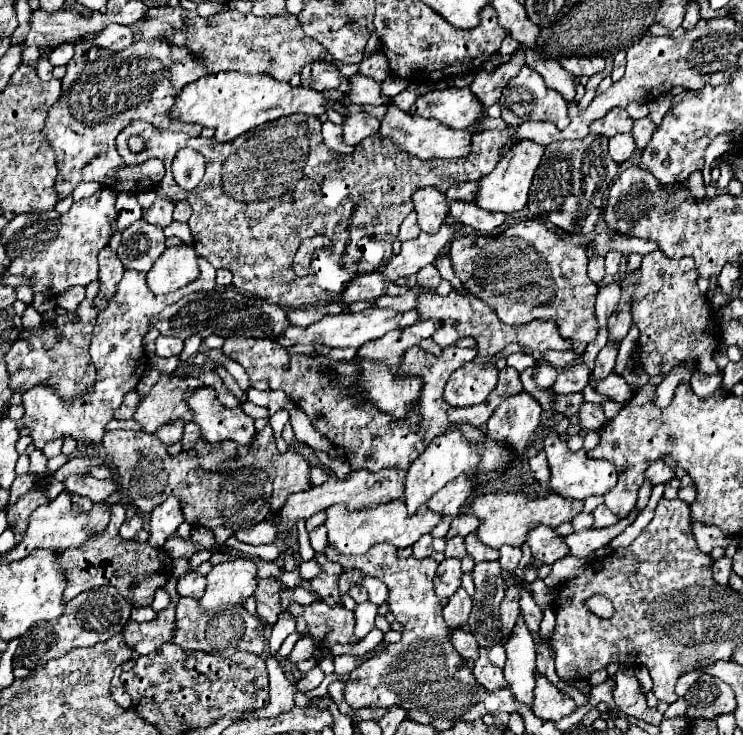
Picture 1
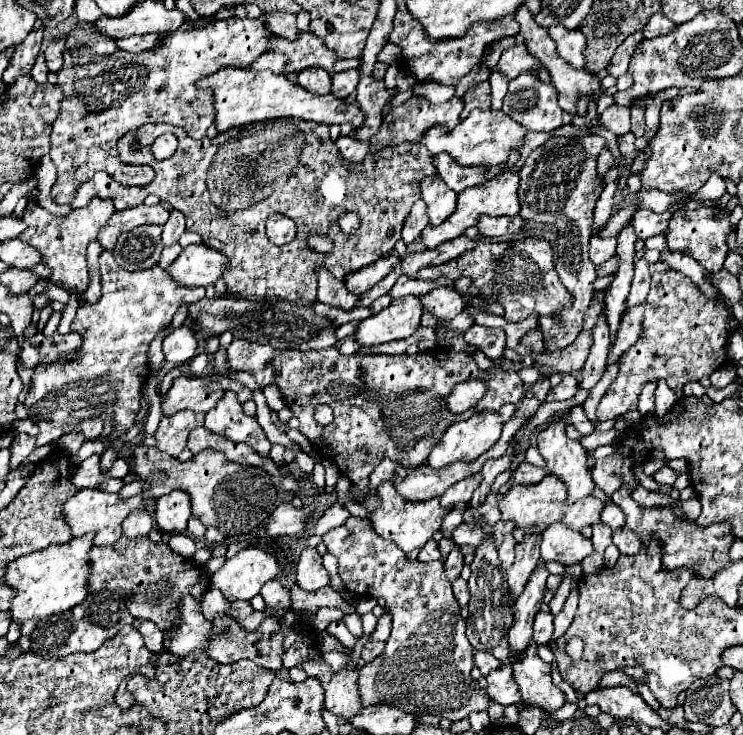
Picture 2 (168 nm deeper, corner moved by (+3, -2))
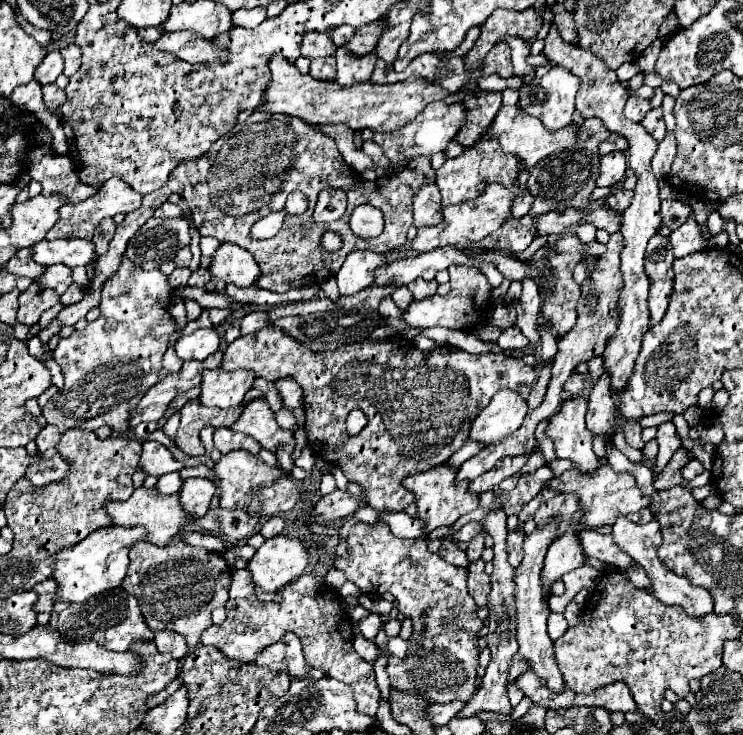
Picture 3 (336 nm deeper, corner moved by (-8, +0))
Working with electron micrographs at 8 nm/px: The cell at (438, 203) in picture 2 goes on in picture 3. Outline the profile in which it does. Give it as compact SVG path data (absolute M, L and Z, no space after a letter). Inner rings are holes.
M480 137L470 149L466 149L466 153L462 157L456 159L448 159L438 171L436 171L436 185L440 189L442 195L442 205L456 205L456 203L464 203L464 201L472 201L476 199L486 183L502 183L502 185L510 185L514 179L518 179L518 171L520 171L522 163L516 157L504 157L504 153L500 153L500 147L496 145L496 141L484 141L484 137Z

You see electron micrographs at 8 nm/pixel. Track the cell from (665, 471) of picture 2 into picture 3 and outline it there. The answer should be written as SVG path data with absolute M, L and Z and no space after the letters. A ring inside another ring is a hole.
M690 459L684 467L682 467L682 477L686 479L686 481L692 481L696 475L700 475L704 471L704 465L698 461L698 459Z

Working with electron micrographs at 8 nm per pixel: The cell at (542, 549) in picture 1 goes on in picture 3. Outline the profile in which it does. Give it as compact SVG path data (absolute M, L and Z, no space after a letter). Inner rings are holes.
M592 529L578 531L578 541L586 557L596 557L608 565L616 565L620 569L628 567L632 559L614 543L612 535L602 535Z

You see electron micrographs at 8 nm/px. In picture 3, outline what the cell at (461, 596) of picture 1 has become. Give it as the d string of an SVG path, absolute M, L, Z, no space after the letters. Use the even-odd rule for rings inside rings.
M478 559L468 567L468 593L476 601L476 605L486 605L490 593L490 577L484 573L484 561Z

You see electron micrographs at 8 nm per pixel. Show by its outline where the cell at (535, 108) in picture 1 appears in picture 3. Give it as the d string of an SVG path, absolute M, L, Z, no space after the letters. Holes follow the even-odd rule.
M552 67L542 79L532 79L528 85L522 85L518 89L520 93L520 101L518 107L522 107L528 115L538 117L546 129L556 131L562 127L568 127L574 121L574 97L580 89L580 79L572 73L568 73L568 69L564 67Z

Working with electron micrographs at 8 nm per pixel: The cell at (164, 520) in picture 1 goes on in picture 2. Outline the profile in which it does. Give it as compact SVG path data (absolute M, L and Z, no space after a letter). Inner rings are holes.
M171 491L169 495L159 497L157 501L157 525L165 533L183 533L187 529L187 521L191 517L191 503L187 491Z

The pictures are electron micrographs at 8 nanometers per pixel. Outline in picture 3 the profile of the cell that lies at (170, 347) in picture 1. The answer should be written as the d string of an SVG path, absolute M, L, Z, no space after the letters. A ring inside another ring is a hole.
M196 329L192 335L184 335L174 343L174 351L180 359L204 361L208 355L216 353L220 345L220 335L216 329Z

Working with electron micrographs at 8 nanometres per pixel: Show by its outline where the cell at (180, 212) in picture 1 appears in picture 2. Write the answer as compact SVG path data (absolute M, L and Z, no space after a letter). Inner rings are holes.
M173 211L171 217L169 217L169 221L163 227L163 243L167 247L173 245L173 243L177 243L179 237L183 235L183 231L185 231L185 217L179 211Z

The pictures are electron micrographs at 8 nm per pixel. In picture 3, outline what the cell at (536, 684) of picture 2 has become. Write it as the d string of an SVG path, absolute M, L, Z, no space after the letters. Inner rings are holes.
M550 523L546 527L540 527L536 529L534 533L526 535L524 539L524 559L522 563L516 567L514 571L514 581L516 581L516 617L518 617L518 627L516 627L516 639L518 639L518 653L530 663L530 669L540 677L544 679L544 685L554 691L554 693L564 693L564 687L566 687L566 681L562 677L562 673L558 671L558 665L556 665L556 657L554 657L554 643L550 641L548 633L546 633L546 619L548 619L548 603L544 599L544 593L542 593L542 585L540 585L540 569L544 565L544 553L548 549L548 545L556 539L554 535L554 529L556 525Z

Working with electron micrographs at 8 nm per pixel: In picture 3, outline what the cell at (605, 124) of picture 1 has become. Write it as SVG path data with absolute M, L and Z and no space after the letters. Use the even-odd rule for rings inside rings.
M630 97L626 107L624 107L624 115L630 119L630 121L642 121L642 117L650 111L650 105L648 105L648 99L638 99L638 97Z

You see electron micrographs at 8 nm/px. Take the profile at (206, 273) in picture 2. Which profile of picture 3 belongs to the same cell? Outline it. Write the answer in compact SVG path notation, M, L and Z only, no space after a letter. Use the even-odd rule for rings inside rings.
M224 243L212 255L212 263L208 267L210 275L220 283L234 283L238 287L254 285L260 269L254 257L244 249L230 243Z

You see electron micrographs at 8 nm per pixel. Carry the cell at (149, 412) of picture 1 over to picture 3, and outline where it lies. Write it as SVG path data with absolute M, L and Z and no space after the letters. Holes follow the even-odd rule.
M222 369L214 371L202 371L202 383L200 383L200 395L198 401L206 407L220 407L230 409L238 407L244 401L246 391L252 387L256 375L248 371L234 371L226 373Z

